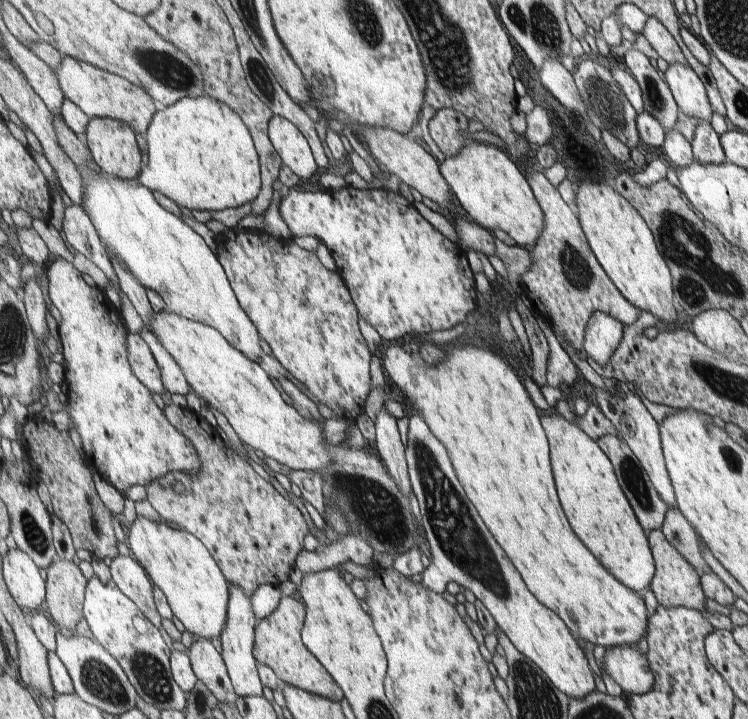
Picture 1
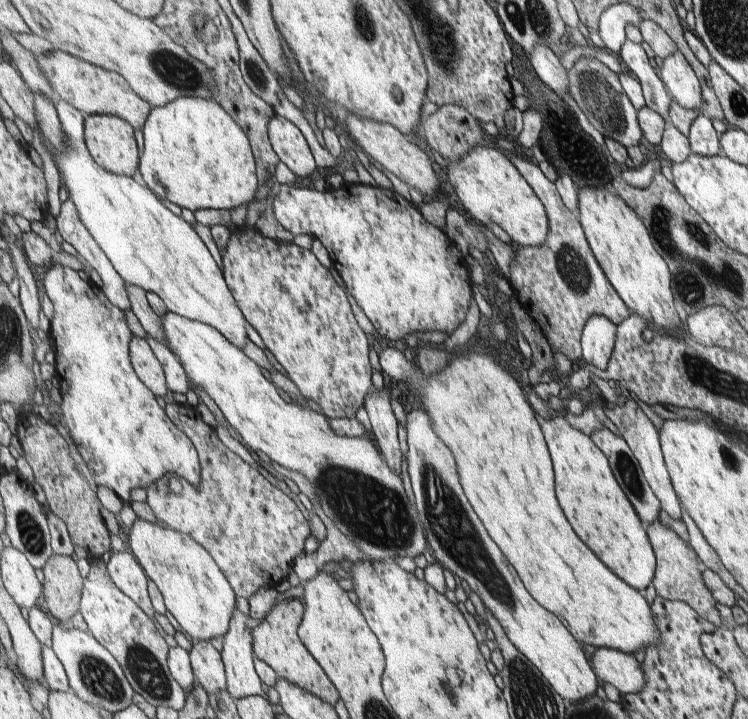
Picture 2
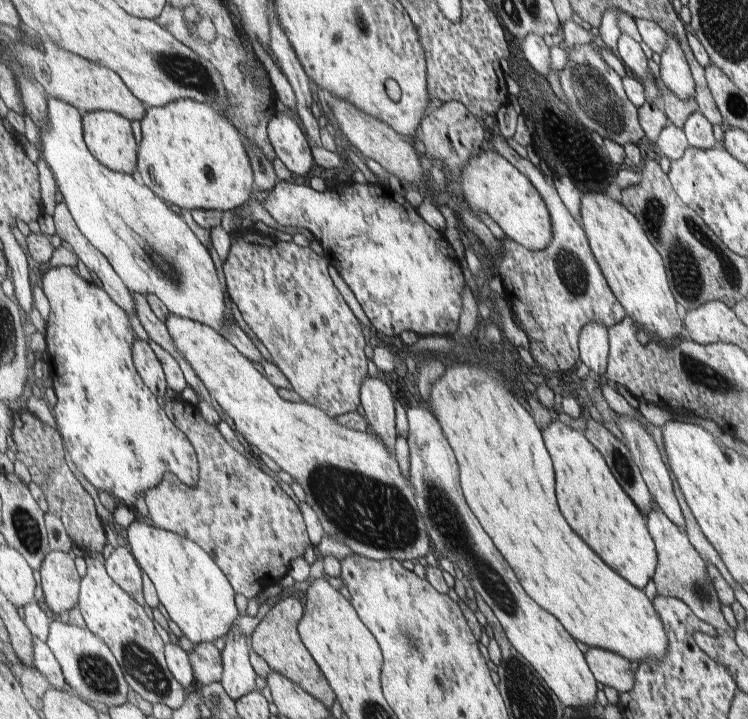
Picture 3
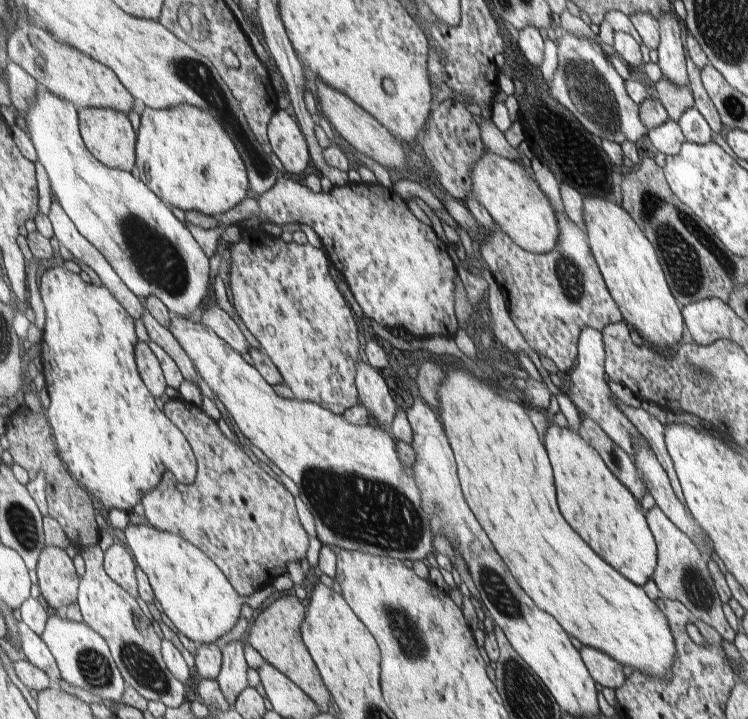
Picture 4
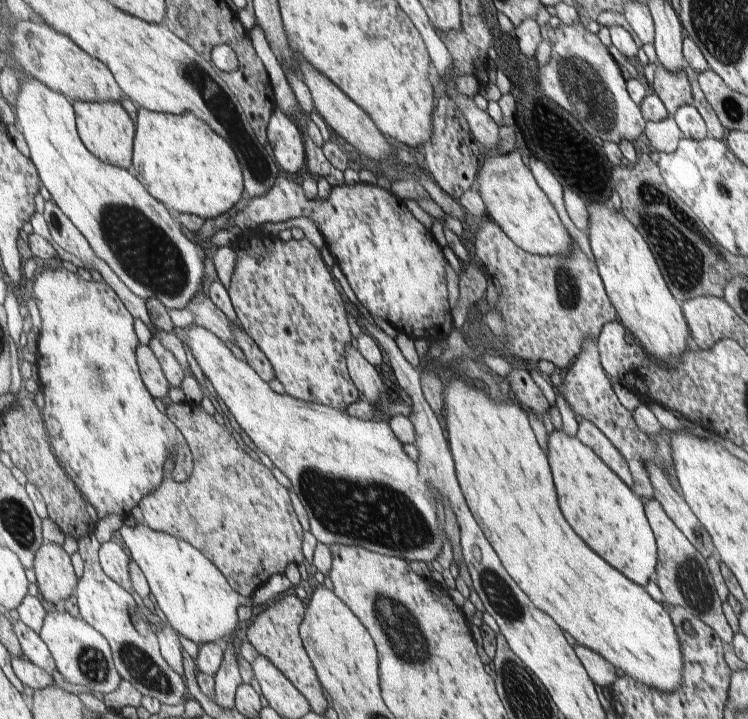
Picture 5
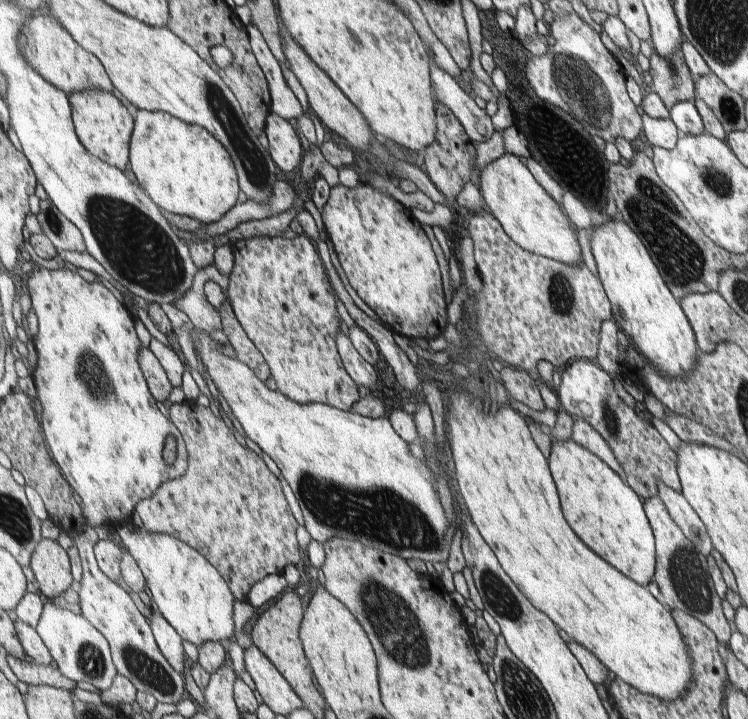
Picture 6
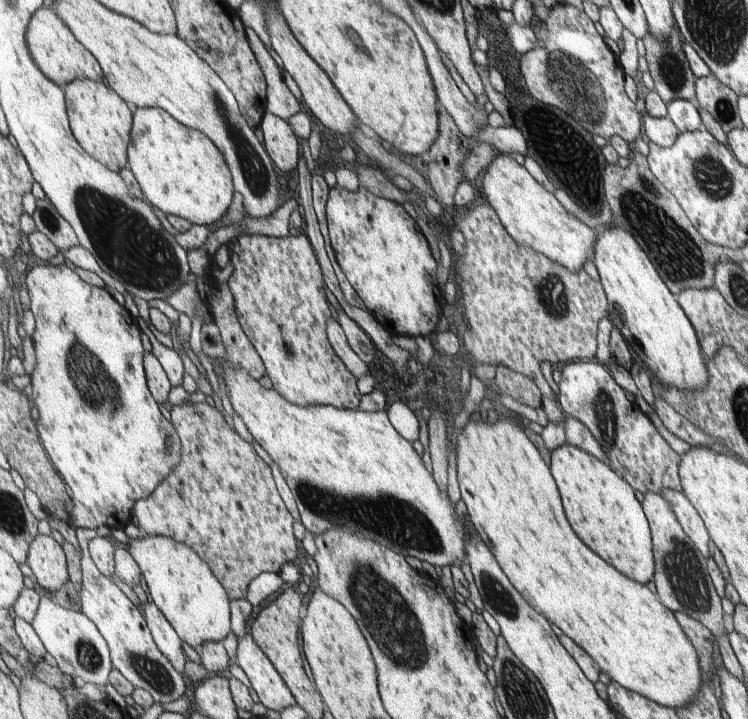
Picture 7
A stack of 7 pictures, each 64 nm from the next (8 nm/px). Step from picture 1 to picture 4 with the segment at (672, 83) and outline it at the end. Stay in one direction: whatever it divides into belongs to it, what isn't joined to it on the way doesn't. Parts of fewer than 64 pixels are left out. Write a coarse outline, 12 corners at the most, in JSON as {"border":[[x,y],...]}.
{"border":[[662,13],[658,65],[673,84],[688,86],[680,20]]}

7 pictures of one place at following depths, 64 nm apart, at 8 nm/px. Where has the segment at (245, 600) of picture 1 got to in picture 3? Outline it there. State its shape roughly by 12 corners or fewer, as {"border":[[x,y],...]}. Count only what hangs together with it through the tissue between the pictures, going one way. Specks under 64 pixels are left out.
{"border":[[226,634],[221,684],[235,700],[258,690],[249,637]]}

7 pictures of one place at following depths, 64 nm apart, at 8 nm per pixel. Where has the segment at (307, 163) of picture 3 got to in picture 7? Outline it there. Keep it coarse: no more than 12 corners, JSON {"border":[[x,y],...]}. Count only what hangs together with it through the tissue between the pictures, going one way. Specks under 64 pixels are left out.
{"border":[[265,113],[260,124],[276,166],[299,166],[301,146],[288,120]]}

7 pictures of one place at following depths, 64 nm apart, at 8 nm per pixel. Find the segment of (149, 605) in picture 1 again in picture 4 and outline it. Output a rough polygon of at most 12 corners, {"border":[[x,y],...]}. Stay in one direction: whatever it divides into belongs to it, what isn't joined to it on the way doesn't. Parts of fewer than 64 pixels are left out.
{"border":[[119,544],[105,553],[107,574],[133,596],[139,566]]}

